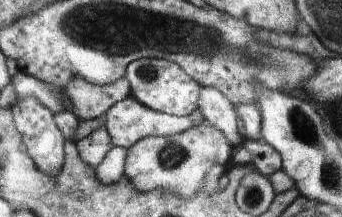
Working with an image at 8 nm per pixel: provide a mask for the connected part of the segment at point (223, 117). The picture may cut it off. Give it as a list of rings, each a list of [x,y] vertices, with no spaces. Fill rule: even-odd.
[[[202,87],[200,109],[210,125],[224,132],[233,149],[244,142],[237,126],[236,107],[219,89]]]

